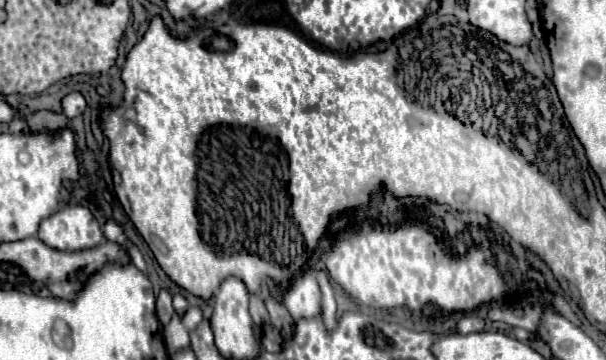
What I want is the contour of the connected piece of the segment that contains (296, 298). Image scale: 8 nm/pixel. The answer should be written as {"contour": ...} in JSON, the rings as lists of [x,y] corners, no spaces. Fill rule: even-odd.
{"contour":[[[303,272],[285,292],[283,304],[295,320],[317,316],[321,312],[321,292],[317,280],[309,272]]]}

